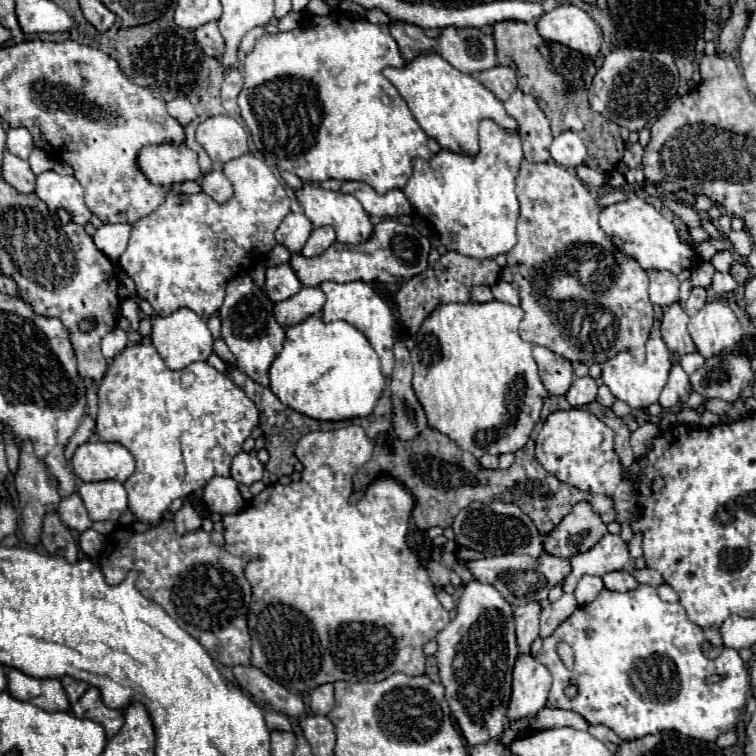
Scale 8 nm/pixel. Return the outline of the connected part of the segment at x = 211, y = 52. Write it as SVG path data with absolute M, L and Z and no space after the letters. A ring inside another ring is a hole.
M208 22L208 24L200 26L198 30L194 30L194 36L196 36L196 42L202 46L202 50L208 56L218 58L224 54L224 38L222 38L216 22Z

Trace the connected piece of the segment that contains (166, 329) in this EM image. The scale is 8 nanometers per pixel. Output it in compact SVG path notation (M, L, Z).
M140 300L140 310L146 316L152 316L152 344L170 370L182 370L188 364L206 360L212 354L214 338L206 326L206 322L200 316L196 316L192 310L180 308L180 310L172 312L170 316L158 316L146 300Z

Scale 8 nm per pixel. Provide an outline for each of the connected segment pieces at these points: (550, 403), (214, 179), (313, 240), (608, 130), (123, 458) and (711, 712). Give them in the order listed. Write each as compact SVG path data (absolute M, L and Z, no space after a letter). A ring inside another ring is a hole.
M549 396L546 398L546 402L544 402L544 408L542 408L540 413L540 419L536 424L531 436L530 440L535 441L538 432L542 429L542 425L546 417L552 410L568 410L570 408L568 402L566 402L565 396Z
M214 168L208 174L204 174L200 178L200 184L202 184L202 190L208 196L212 196L218 204L226 204L234 194L232 182L226 178L226 174L220 168Z
M320 226L320 228L314 228L310 232L310 238L302 250L304 256L318 256L322 254L328 246L332 246L336 242L336 234L330 226Z
M498 22L494 24L494 42L500 66L514 66L518 74L518 86L530 92L546 118L550 120L552 132L560 134L564 130L574 130L588 148L586 166L598 168L604 174L612 172L624 154L624 140L620 136L620 128L602 118L598 112L594 114L588 104L588 86L596 74L596 66L590 56L584 56L564 44L544 40L532 24L526 22Z
M86 442L74 452L72 470L82 482L126 482L134 472L134 458L122 444Z
M646 584L624 594L604 588L594 602L580 606L542 642L538 662L552 674L548 702L554 708L578 712L588 724L608 726L622 740L636 740L662 730L680 730L680 734L690 738L714 742L720 734L738 726L738 716L750 690L750 676L742 658L736 650L722 644L720 632L690 622L678 602L660 600L656 588ZM560 640L568 642L574 650L576 662L572 670L562 664L556 652ZM704 640L720 646L722 656L716 660L706 658L702 654ZM652 654L670 658L676 664L676 676L674 666L666 672L664 662L658 658L656 664L638 668L638 662L644 662ZM712 674L722 674L724 680L710 684L708 676ZM568 684L578 688L574 698L568 698L564 692Z

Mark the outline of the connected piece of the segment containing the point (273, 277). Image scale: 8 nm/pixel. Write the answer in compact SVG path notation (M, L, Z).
M282 264L266 270L266 294L272 302L282 302L294 296L300 288L302 284L296 278L290 264Z

